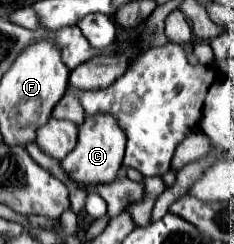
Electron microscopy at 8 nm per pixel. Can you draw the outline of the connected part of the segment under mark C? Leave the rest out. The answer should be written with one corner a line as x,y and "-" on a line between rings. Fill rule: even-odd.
94,113
84,119
82,125
78,125
78,143
72,153
68,153
62,163
64,171
72,175
78,183
110,183
122,167
122,157
124,157
124,147
126,147
126,135
112,119
108,113

